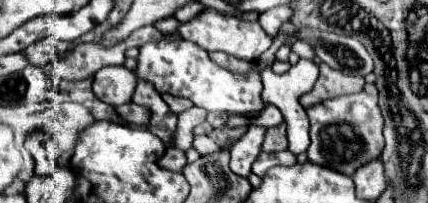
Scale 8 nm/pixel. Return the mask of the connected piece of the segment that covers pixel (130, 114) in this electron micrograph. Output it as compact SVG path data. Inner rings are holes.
M133 102L117 106L115 112L119 114L119 118L123 118L131 126L143 126L147 122L147 118L149 118L149 110L143 110L141 106L137 106Z

